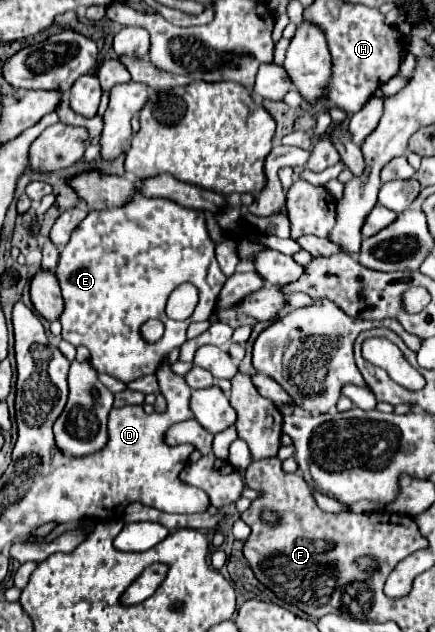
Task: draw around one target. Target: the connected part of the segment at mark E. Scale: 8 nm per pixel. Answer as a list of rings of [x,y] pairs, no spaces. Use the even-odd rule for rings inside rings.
[[[136,195],[132,203],[124,207],[112,207],[108,211],[90,211],[88,217],[76,227],[68,245],[60,253],[60,263],[56,267],[56,277],[60,281],[64,297],[64,313],[60,315],[62,339],[70,341],[74,347],[84,345],[90,351],[90,365],[98,373],[110,373],[124,383],[138,377],[156,373],[166,353],[174,347],[180,347],[186,341],[186,329],[190,321],[170,321],[166,317],[166,301],[170,293],[182,285],[192,283],[200,291],[198,303],[198,321],[210,319],[216,307],[218,293],[226,281],[226,275],[220,271],[214,255],[216,243],[210,237],[206,225],[206,213],[180,207],[170,199],[146,199]],[[148,319],[160,319],[166,325],[164,337],[150,345],[140,337],[140,325]]]

